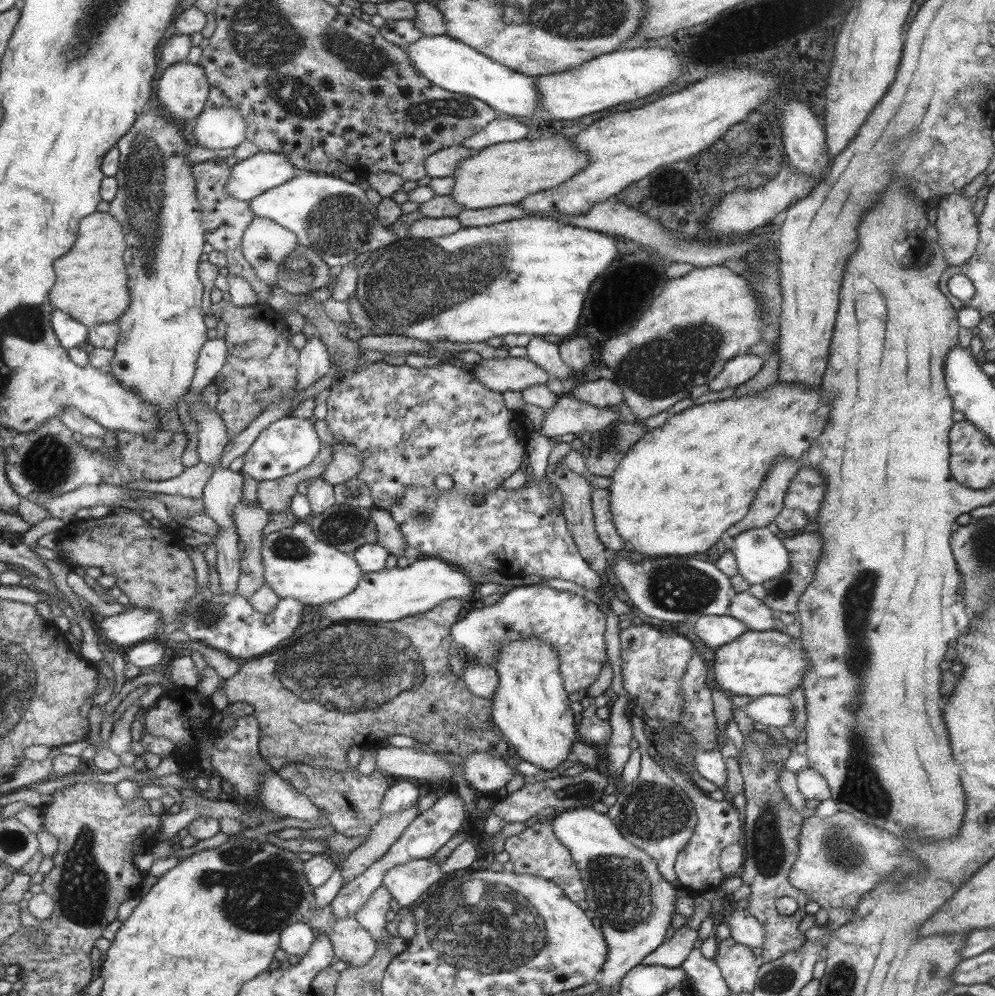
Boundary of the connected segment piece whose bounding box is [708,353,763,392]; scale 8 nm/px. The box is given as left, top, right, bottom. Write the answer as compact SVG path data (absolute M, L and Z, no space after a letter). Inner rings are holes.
M760 353L757 355L743 354L743 356L734 356L727 360L721 373L719 373L710 383L710 391L725 390L725 388L738 387L745 380L749 380L754 374L759 372L763 365Z

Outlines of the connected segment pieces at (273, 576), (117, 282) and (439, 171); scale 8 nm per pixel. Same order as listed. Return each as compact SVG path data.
M296 521L292 526L271 532L262 537L260 547L264 584L279 598L295 598L301 604L322 605L351 594L363 578L351 554L332 548L326 541L319 541L311 532L309 523Z
M99 210L87 216L87 220L81 222L77 246L67 256L63 256L63 260L55 262L59 280L51 292L53 308L67 312L77 322L89 328L98 324L118 322L132 302L129 274L123 260L127 255L127 234L123 230L123 224L115 216Z
M462 144L445 147L427 157L423 161L425 174L429 178L445 178L453 176L457 163L465 157L471 156L473 150L465 148Z

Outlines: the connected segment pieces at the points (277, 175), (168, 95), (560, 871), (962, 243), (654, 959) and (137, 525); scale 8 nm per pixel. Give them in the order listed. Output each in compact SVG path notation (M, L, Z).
M258 151L244 160L238 160L231 167L227 192L235 200L248 203L270 188L289 181L294 177L293 172L297 172L297 169L293 164L289 164L287 156Z
M187 60L170 64L163 68L163 73L158 76L155 94L155 104L167 112L169 120L191 120L191 118L199 116L199 113L207 106L209 86L205 72Z
M533 820L525 830L516 836L507 837L503 841L503 850L509 854L508 860L513 865L513 873L545 877L554 882L579 908L588 908L577 864L571 858L569 850L559 842L558 838L555 838L553 829L548 823L541 824L541 822Z
M961 189L943 195L935 206L936 221L934 225L938 234L937 244L943 250L943 259L947 266L963 264L976 250L977 236L979 236L977 233L978 219L975 219L971 206L970 199L961 195Z
M681 925L676 932L672 932L653 952L643 960L647 966L663 966L677 968L685 962L691 949L695 948L695 940L699 940L699 932Z
M128 511L119 513L108 513L106 516L89 521L89 524L69 524L67 530L63 530L63 536L59 536L61 548L65 552L72 552L77 555L73 558L75 564L83 568L101 568L102 574L115 575L117 584L128 596L130 603L137 608L149 608L159 614L163 624L169 624L180 614L183 605L195 595L195 574L191 568L191 560L181 550L183 546L177 546L173 542L175 535L171 534L171 544L167 544L169 534L165 536L159 527L151 527L138 512Z

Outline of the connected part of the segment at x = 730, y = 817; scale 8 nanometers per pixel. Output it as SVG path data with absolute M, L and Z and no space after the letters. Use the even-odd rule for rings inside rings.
M656 759L661 771L693 802L694 814L697 816L697 826L694 828L692 836L685 847L677 853L675 859L674 872L681 888L693 894L703 894L717 889L723 871L718 864L723 848L733 844L741 838L741 820L737 812L731 808L731 799L725 798L720 802L712 801L701 794L691 780L687 780L681 771L671 770L667 764L662 764L661 760Z

